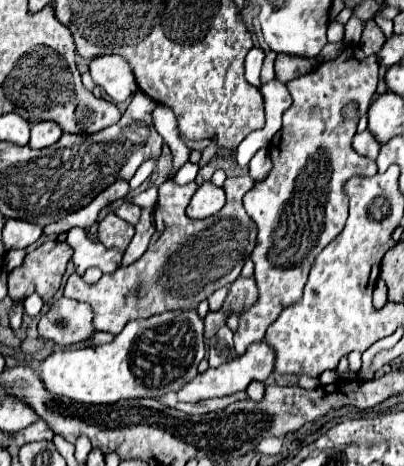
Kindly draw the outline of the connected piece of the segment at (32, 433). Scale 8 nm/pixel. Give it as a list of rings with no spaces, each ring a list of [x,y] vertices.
[[[43,419],[25,429],[25,441],[43,441],[43,439],[53,439],[51,427],[47,427]]]

